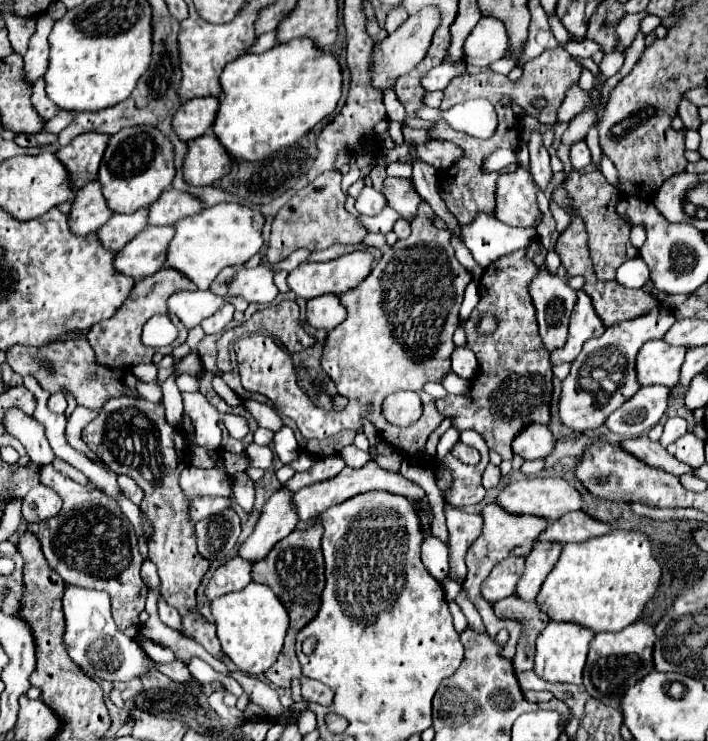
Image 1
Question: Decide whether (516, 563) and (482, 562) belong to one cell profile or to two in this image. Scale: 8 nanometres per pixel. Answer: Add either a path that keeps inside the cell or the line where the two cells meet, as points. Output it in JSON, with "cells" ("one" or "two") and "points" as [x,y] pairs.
{"cells":"two","points":[[491,604],[485,601],[480,594],[481,583],[489,576],[493,567],[503,561],[503,559],[510,556],[524,558]]}

